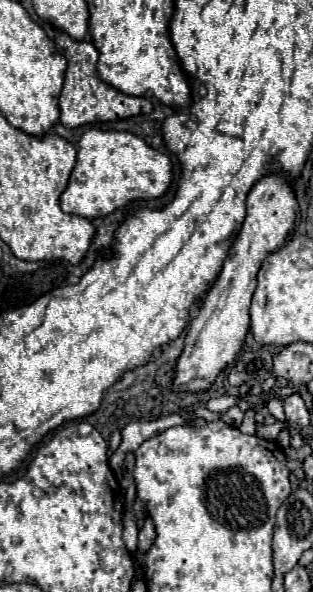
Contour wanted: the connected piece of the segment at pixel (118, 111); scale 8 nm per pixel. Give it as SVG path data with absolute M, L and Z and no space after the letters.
M62 32L56 38L56 50L68 60L66 80L64 80L60 100L58 100L60 102L60 122L66 128L78 128L78 126L96 124L96 122L114 122L114 120L124 120L124 118L152 112L150 100L138 98L138 96L126 96L98 78L96 74L98 50L94 48L90 40L74 40Z

